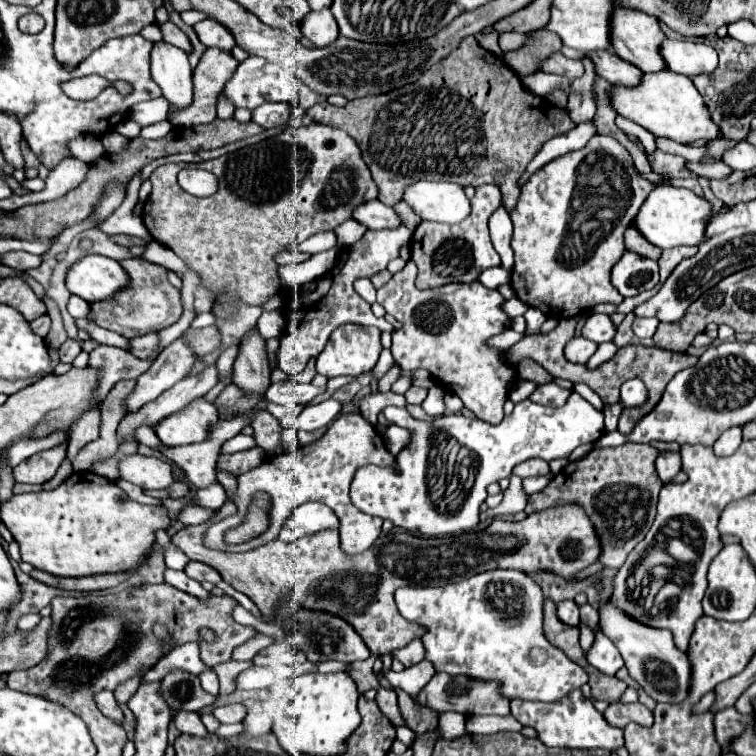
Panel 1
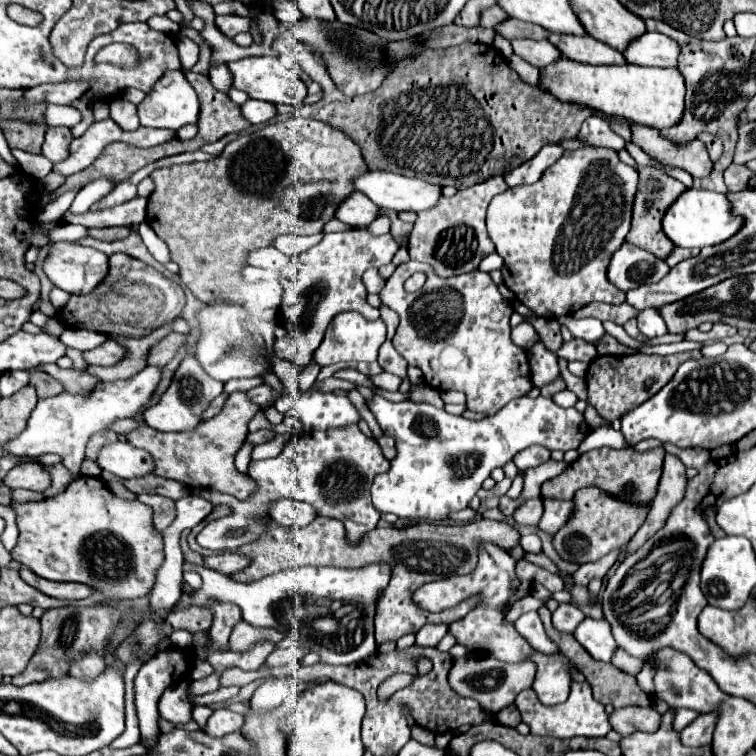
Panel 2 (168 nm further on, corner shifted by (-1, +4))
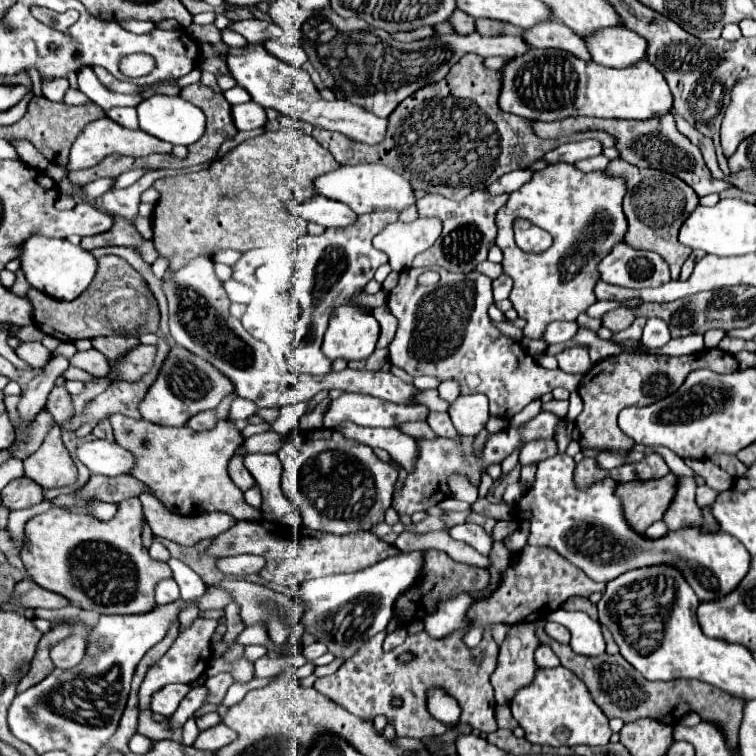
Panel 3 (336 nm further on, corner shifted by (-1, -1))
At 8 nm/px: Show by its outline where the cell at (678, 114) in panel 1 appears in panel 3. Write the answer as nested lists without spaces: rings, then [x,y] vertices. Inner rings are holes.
[[[532,48],[528,54],[504,66],[502,76],[502,110],[540,122],[564,120],[568,116],[650,120],[670,114],[674,108],[664,74],[650,62],[640,62],[640,66],[632,66],[632,70],[616,70],[596,62],[580,62],[576,56],[562,50]]]

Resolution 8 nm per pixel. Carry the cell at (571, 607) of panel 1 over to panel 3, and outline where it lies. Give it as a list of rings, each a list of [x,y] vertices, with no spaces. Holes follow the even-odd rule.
[[[548,622],[548,624],[546,624],[546,632],[548,632],[550,638],[554,638],[554,640],[558,640],[558,642],[564,642],[564,644],[570,642],[568,628],[564,628],[564,626],[556,624],[556,622]]]

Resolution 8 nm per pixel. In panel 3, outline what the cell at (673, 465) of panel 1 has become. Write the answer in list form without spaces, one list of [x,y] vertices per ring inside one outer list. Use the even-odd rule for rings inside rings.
[[[676,476],[676,494],[672,504],[662,516],[662,522],[668,530],[680,530],[682,526],[700,526],[702,524],[702,510],[694,502],[696,484],[690,476]]]

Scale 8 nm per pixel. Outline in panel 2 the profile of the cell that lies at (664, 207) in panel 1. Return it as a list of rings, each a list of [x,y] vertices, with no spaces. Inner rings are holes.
[[[688,189],[678,197],[678,201],[666,211],[662,219],[664,233],[672,239],[678,247],[708,247],[708,245],[720,245],[720,241],[726,241],[728,237],[734,237],[736,231],[742,227],[742,217],[732,213],[730,201],[726,193],[718,191],[698,191]]]

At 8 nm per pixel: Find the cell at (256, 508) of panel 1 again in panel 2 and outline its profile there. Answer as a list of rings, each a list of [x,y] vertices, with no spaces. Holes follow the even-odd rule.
[[[232,393],[226,399],[222,411],[216,417],[202,421],[196,429],[192,429],[192,433],[160,433],[144,425],[144,421],[138,421],[138,427],[126,433],[126,439],[134,447],[148,451],[154,457],[156,469],[152,473],[158,477],[180,481],[190,491],[212,489],[234,495],[236,499],[248,499],[256,491],[256,483],[234,467],[234,457],[242,447],[242,443],[246,441],[250,419],[258,411],[260,407],[248,401],[246,393]]]

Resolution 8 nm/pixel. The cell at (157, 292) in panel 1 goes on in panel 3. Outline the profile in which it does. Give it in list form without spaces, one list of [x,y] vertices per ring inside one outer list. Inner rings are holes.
[[[104,256],[98,258],[96,278],[92,286],[80,294],[80,298],[72,302],[58,302],[40,290],[30,290],[28,298],[36,310],[36,324],[44,330],[44,324],[54,332],[62,334],[56,336],[64,342],[76,342],[80,338],[98,338],[98,336],[142,336],[146,332],[156,332],[160,326],[160,310],[154,294],[150,292],[148,284],[134,270],[124,258],[118,256]]]

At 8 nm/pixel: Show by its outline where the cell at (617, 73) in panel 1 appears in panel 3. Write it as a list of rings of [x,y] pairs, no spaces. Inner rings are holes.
[[[560,20],[542,22],[540,26],[534,26],[524,34],[524,40],[534,48],[556,48],[570,52],[584,62],[592,62],[586,42],[578,34],[574,34],[568,26],[564,26]]]

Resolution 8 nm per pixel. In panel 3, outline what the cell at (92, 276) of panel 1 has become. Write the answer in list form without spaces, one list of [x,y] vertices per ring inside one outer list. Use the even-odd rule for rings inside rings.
[[[32,236],[26,240],[22,254],[22,270],[28,278],[28,282],[40,290],[46,292],[52,298],[58,300],[74,300],[78,298],[94,280],[98,270],[98,260],[92,256],[92,252],[84,250],[82,246],[74,246],[68,240],[58,238],[44,238],[44,236]]]

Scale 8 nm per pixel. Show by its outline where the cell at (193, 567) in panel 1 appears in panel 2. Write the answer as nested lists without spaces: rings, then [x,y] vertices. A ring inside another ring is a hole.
[[[222,553],[222,555],[212,555],[204,559],[206,565],[214,571],[220,571],[224,575],[234,575],[250,565],[250,557],[240,555],[240,553]]]

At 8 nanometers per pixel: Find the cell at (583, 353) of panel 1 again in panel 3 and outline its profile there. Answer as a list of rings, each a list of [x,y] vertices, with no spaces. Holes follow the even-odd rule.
[[[586,346],[566,348],[560,354],[556,354],[556,360],[558,360],[560,370],[572,372],[572,374],[586,374],[590,370],[590,366],[592,366]]]

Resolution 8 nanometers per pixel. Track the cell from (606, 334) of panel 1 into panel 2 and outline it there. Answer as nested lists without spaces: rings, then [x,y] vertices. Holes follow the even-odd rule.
[[[568,317],[566,327],[574,337],[580,337],[580,339],[590,341],[590,343],[598,341],[604,335],[602,321],[598,321],[598,319],[574,319],[574,317]]]

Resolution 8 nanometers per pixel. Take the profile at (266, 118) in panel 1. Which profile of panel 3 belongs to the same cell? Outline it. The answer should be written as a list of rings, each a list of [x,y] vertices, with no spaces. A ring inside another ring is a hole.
[[[250,100],[246,104],[238,104],[238,106],[232,106],[232,118],[234,118],[234,124],[238,130],[254,130],[254,128],[262,128],[268,118],[266,118],[266,110]]]

